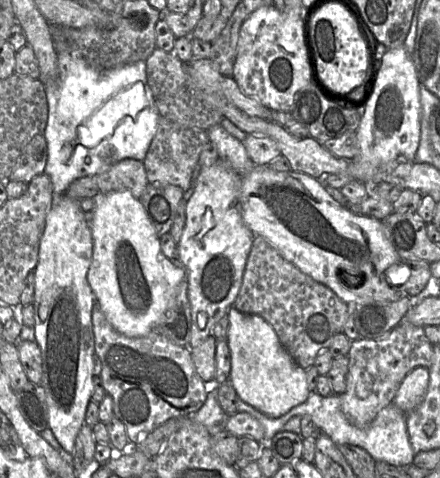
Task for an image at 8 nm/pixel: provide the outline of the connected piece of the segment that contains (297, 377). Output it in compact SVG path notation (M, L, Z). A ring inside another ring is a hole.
M235 307L228 311L226 342L231 355L228 382L242 401L261 413L279 418L308 398L306 370L300 367L281 344L274 328L261 316L246 314Z

